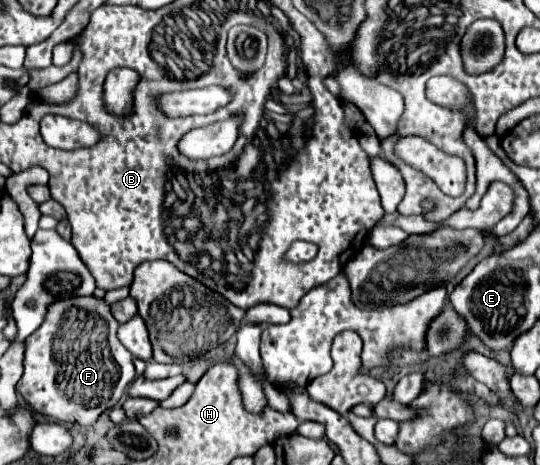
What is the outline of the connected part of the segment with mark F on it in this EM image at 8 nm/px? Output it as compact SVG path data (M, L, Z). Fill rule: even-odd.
M82 296L82 298L70 298L70 300L58 300L50 306L50 312L46 312L46 320L42 324L42 328L38 328L38 332L34 332L34 336L30 336L26 340L26 354L24 354L24 374L20 378L20 382L16 384L16 392L28 402L28 406L38 412L44 414L56 422L72 422L72 424L80 424L80 426L90 426L96 422L96 418L104 412L110 410L124 394L126 386L134 380L134 364L132 364L132 354L120 344L120 340L116 338L116 330L118 330L118 322L114 320L114 316L110 316L110 306L104 300L98 300L94 296Z

